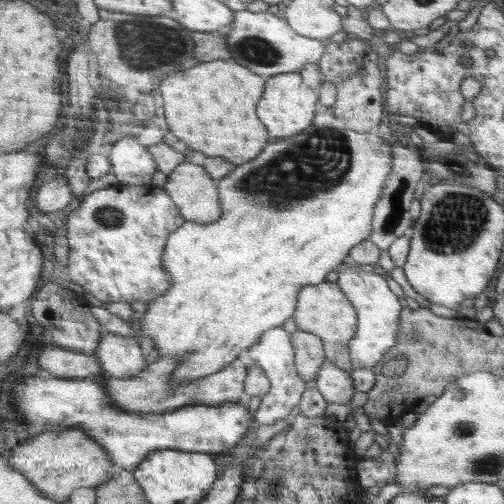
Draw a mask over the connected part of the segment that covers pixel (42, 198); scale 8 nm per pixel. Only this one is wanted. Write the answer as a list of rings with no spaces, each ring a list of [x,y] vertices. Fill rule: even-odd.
[[[67,173],[56,174],[52,181],[45,183],[45,186],[39,189],[36,208],[53,217],[60,210],[68,208],[72,200],[74,200],[74,187],[70,187]]]

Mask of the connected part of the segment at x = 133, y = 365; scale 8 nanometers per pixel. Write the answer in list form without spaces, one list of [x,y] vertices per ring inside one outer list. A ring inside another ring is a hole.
[[[108,334],[96,352],[105,376],[134,378],[147,370],[154,358],[144,356],[140,339]]]

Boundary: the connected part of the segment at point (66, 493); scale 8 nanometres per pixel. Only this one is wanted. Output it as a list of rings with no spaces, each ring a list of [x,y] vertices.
[[[80,425],[64,432],[33,434],[32,439],[13,450],[10,462],[12,467],[20,469],[44,494],[60,502],[70,501],[74,491],[79,488],[102,487],[115,477],[110,474],[114,468],[112,455]]]

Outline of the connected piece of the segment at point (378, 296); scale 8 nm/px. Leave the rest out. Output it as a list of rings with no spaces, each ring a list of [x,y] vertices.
[[[347,259],[350,265],[349,268],[344,269],[343,266],[338,268],[338,280],[341,290],[353,306],[356,307],[358,317],[357,334],[352,342],[349,343],[351,365],[356,368],[370,368],[378,364],[380,360],[387,354],[393,347],[397,346],[397,335],[399,334],[400,310],[402,304],[398,302],[398,296],[392,294],[388,290],[386,280],[380,276],[378,272],[364,272],[358,268],[355,262]]]

